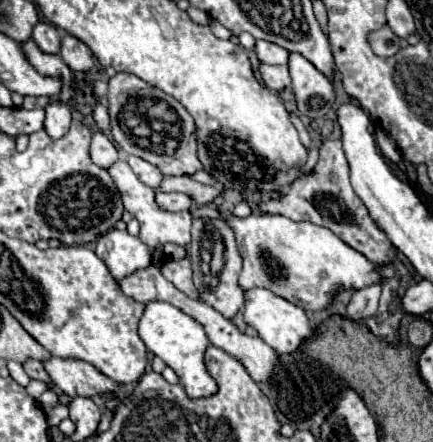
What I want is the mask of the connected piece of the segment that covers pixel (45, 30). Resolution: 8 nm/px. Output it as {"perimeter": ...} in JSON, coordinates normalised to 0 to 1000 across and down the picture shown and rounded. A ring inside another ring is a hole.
{"perimeter":[[[88,52],[74,70],[74,88],[102,120],[115,120],[115,124],[139,120],[139,75],[125,57]]]}

